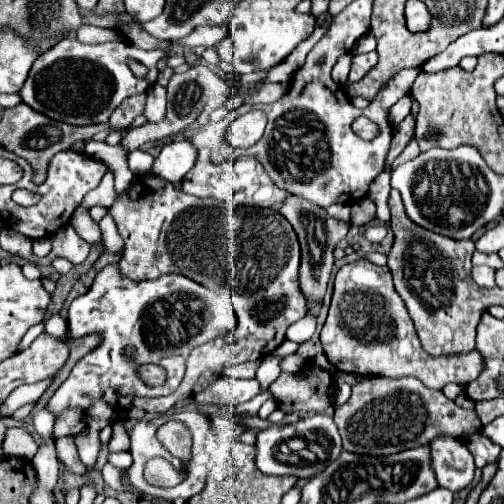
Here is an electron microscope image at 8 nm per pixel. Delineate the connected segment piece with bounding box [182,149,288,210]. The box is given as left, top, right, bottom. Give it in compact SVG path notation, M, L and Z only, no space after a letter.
M208 149L198 151L196 165L186 173L182 179L182 191L196 195L196 197L212 197L218 201L224 201L228 207L237 209L240 206L252 207L280 207L288 193L272 183L268 173L264 171L262 165L256 165L258 161L252 157L238 157L238 159L228 159L222 163L214 163L210 159Z

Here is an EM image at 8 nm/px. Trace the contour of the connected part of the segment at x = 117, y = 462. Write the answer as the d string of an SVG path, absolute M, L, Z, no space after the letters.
M130 451L108 453L108 463L112 463L118 469L128 469L132 465L132 455L130 455Z

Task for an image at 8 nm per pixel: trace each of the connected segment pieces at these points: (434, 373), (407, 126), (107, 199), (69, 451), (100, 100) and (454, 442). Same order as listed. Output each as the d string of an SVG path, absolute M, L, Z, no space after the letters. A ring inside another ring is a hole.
M366 259L342 265L336 273L332 305L322 327L320 341L326 357L344 373L416 377L430 389L442 389L448 383L470 383L484 369L482 355L474 349L464 355L428 355L420 347L412 317L394 289L388 267L378 267Z
M409 114L396 128L385 165L391 165L414 135L415 121Z
M108 169L108 175L104 175L104 179L100 181L100 185L88 193L88 197L84 197L82 205L84 207L92 207L92 205L104 205L106 209L114 203L116 199L116 191L114 191L114 175L112 169Z
M68 435L66 439L58 439L56 441L56 449L58 449L58 459L62 461L62 465L66 469L70 469L72 473L78 473L78 475L84 475L86 469L80 457L78 457L78 451L74 443L74 437Z
M62 39L52 49L42 53L30 75L20 89L20 97L34 111L54 119L54 121L72 121L74 125L96 125L106 123L112 111L126 99L138 93L146 93L158 79L156 63L162 57L162 51L142 51L124 41L110 41L100 45L84 45L76 39ZM136 59L144 63L150 71L144 79L136 79L128 67L128 61Z
M436 435L436 439L432 439L428 447L438 487L462 491L472 483L476 465L474 455L468 451L464 439L456 439L452 435Z

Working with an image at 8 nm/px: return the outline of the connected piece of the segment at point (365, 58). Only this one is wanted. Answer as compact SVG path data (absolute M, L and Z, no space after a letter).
M370 51L370 53L364 53L364 55L354 55L352 69L350 69L350 75L348 75L348 83L360 81L376 63L378 63L376 51Z

